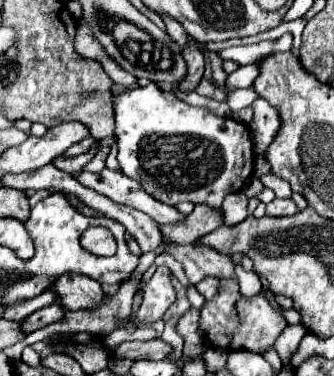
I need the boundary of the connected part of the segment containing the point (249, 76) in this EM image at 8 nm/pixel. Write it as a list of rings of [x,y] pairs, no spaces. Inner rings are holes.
[[[255,63],[243,65],[243,67],[239,67],[235,73],[229,75],[227,87],[229,87],[229,91],[231,91],[231,89],[237,89],[237,87],[251,87],[253,81],[257,79],[257,75],[259,75],[259,65],[255,65]]]

